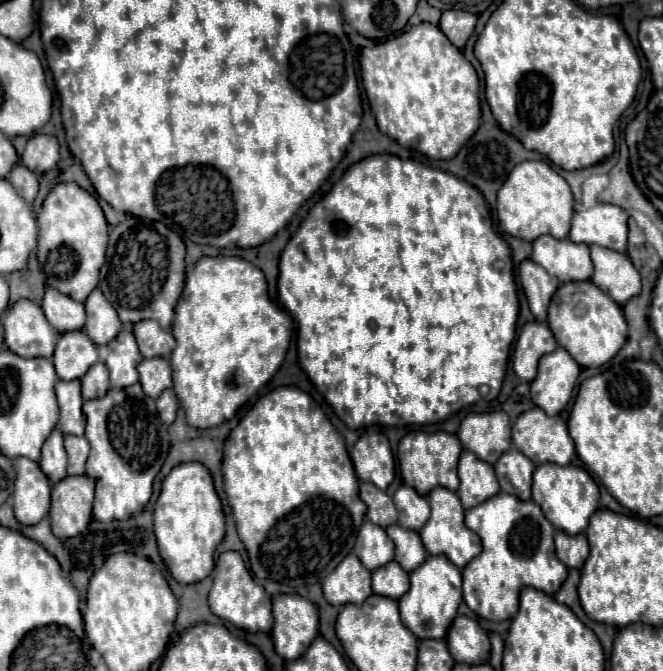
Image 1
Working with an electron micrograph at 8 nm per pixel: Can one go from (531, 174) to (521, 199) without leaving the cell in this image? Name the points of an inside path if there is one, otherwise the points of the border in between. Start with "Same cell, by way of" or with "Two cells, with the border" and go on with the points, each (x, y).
Same cell, by way of (529, 194)

